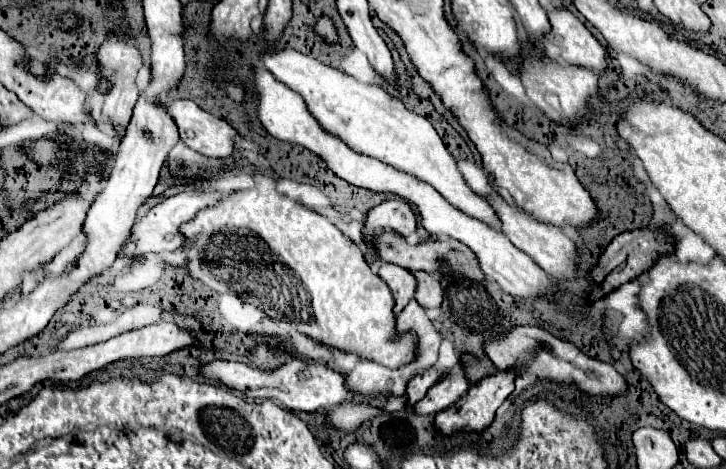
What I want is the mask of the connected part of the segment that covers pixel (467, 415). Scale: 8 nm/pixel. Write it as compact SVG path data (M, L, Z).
M499 372L495 376L483 378L477 386L471 386L465 396L461 396L453 406L445 408L435 416L435 430L443 436L451 436L453 432L483 432L495 416L495 410L503 404L503 400L513 392L513 372Z

